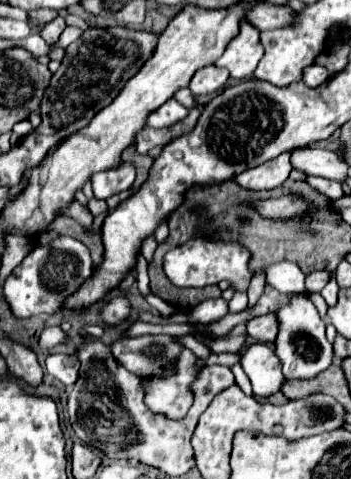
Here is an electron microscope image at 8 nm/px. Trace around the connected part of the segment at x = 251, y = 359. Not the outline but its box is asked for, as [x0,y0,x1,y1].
[241,343,285,397]

